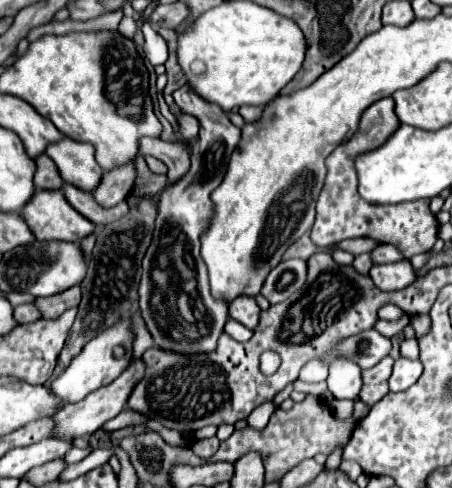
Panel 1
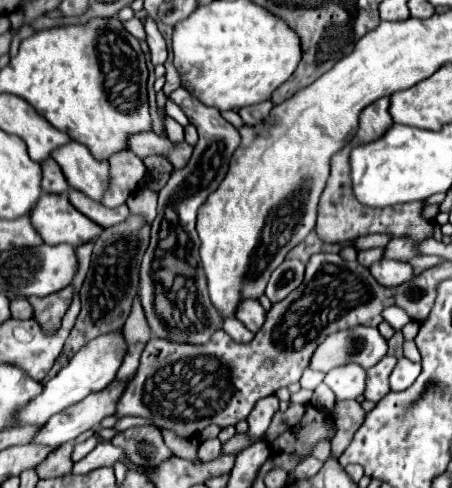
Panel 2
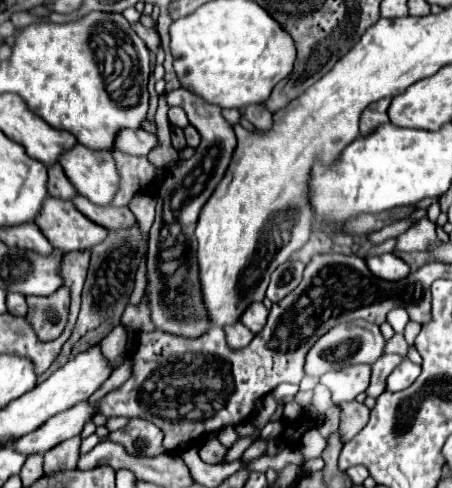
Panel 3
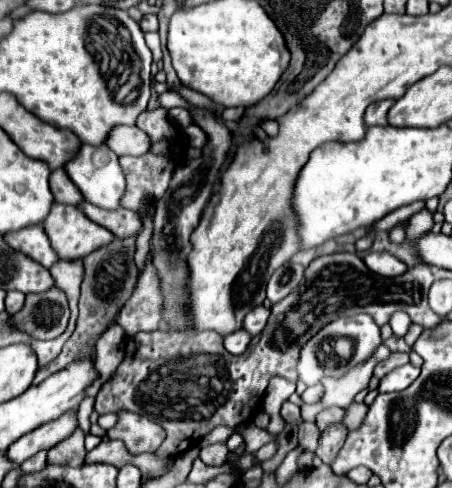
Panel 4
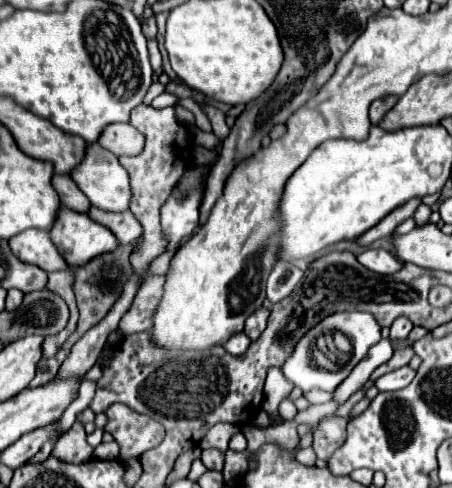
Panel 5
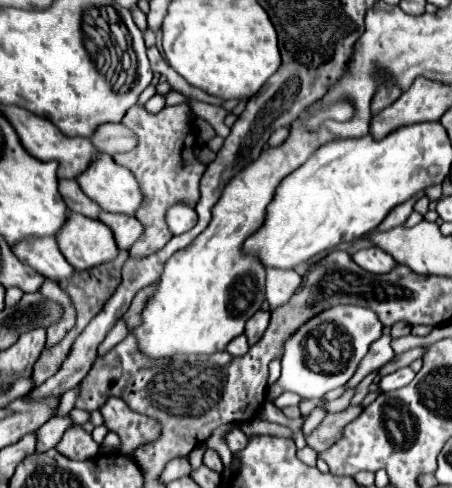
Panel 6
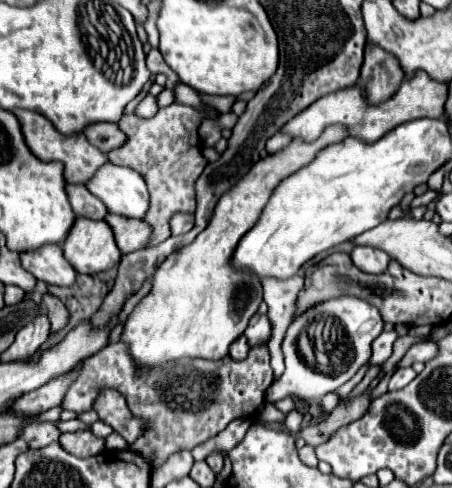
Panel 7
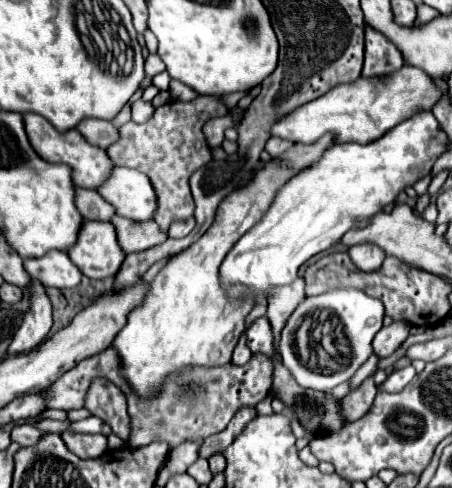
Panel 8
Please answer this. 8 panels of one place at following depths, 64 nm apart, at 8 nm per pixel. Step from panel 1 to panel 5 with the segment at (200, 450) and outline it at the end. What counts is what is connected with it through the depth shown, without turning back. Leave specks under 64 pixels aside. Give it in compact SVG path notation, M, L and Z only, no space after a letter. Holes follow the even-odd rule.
M210 448L210 450L202 450L202 462L204 462L204 466L208 468L208 470L218 470L218 472L222 472L222 468L224 468L224 456L222 456L222 452L218 452L218 450L214 450L214 448Z

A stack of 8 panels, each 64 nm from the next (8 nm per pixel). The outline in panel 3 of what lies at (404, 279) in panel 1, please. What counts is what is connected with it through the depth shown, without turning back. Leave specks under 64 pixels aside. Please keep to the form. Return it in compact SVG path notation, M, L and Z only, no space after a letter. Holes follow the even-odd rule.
M382 254L382 256L370 256L366 260L370 272L374 276L380 276L384 280L400 280L408 276L410 268L404 260L400 260L396 254Z

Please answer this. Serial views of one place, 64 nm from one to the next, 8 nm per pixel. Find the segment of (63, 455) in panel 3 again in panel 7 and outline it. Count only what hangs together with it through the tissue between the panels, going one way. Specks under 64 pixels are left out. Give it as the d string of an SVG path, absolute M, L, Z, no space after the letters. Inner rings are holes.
M88 430L62 434L60 444L66 452L72 452L72 456L80 456L80 458L98 456L104 450L104 438L98 438Z

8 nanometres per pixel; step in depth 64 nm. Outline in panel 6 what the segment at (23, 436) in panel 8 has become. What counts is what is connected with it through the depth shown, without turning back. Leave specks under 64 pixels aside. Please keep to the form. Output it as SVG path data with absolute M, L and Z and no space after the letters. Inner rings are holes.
M68 416L52 418L52 420L48 420L46 424L42 424L42 426L34 432L34 434L36 434L36 450L46 452L48 448L54 448L54 446L60 442L64 430L66 430L70 424L72 424L72 420L70 420Z

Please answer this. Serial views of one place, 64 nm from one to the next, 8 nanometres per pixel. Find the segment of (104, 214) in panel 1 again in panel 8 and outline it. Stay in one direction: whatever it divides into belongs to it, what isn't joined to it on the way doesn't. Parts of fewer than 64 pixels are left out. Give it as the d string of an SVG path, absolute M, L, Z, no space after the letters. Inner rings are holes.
M114 216L112 224L116 226L116 234L120 240L120 246L126 252L142 252L148 248L154 248L162 244L168 236L158 228L154 220L148 222L132 222L122 216Z

